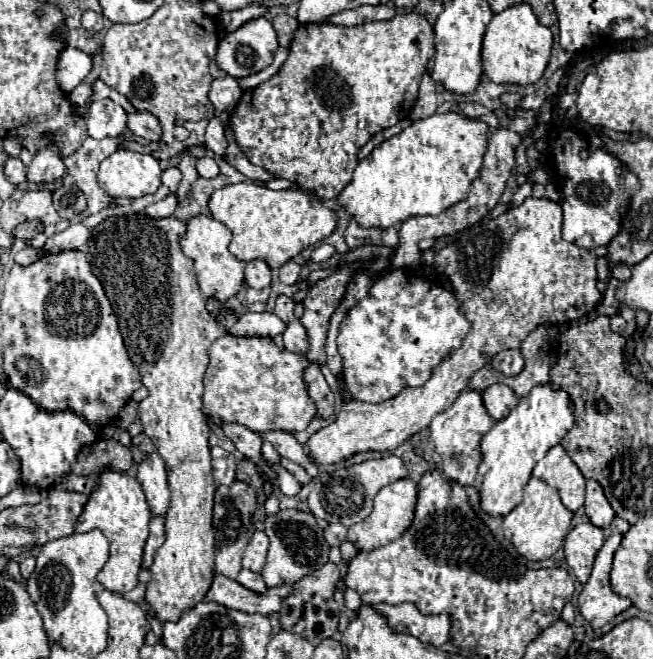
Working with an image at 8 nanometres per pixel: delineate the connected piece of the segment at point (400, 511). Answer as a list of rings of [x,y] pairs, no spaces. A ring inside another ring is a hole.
[[[401,478],[389,486],[385,486],[383,490],[379,490],[379,494],[375,496],[375,506],[373,512],[359,524],[353,524],[347,532],[347,540],[351,544],[355,544],[355,548],[359,552],[369,552],[375,550],[379,546],[385,546],[393,540],[397,540],[413,522],[413,514],[415,514],[415,504],[417,504],[417,486],[413,480],[409,478]]]

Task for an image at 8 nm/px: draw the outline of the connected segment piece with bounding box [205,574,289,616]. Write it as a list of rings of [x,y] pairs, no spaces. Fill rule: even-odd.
[[[215,574],[205,600],[217,602],[225,608],[233,608],[233,610],[241,610],[241,612],[259,612],[259,614],[267,616],[271,612],[279,612],[281,600],[287,596],[289,596],[287,584],[269,588],[265,594],[257,594],[257,592],[243,588],[239,582],[231,580],[223,574]]]

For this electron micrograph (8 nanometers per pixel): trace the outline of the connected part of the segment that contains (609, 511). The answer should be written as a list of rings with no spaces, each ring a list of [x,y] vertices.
[[[587,480],[587,494],[585,494],[585,512],[589,516],[589,520],[599,526],[599,528],[607,528],[615,516],[611,504],[607,502],[603,488],[599,486],[599,482],[595,480]]]

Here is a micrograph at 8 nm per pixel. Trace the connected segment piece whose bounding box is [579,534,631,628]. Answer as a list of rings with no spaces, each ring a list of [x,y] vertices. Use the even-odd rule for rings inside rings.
[[[611,534],[605,540],[605,544],[595,556],[591,576],[579,594],[579,612],[593,628],[605,626],[617,614],[621,614],[631,606],[627,598],[617,596],[609,586],[609,570],[619,542],[621,542],[621,534]]]

